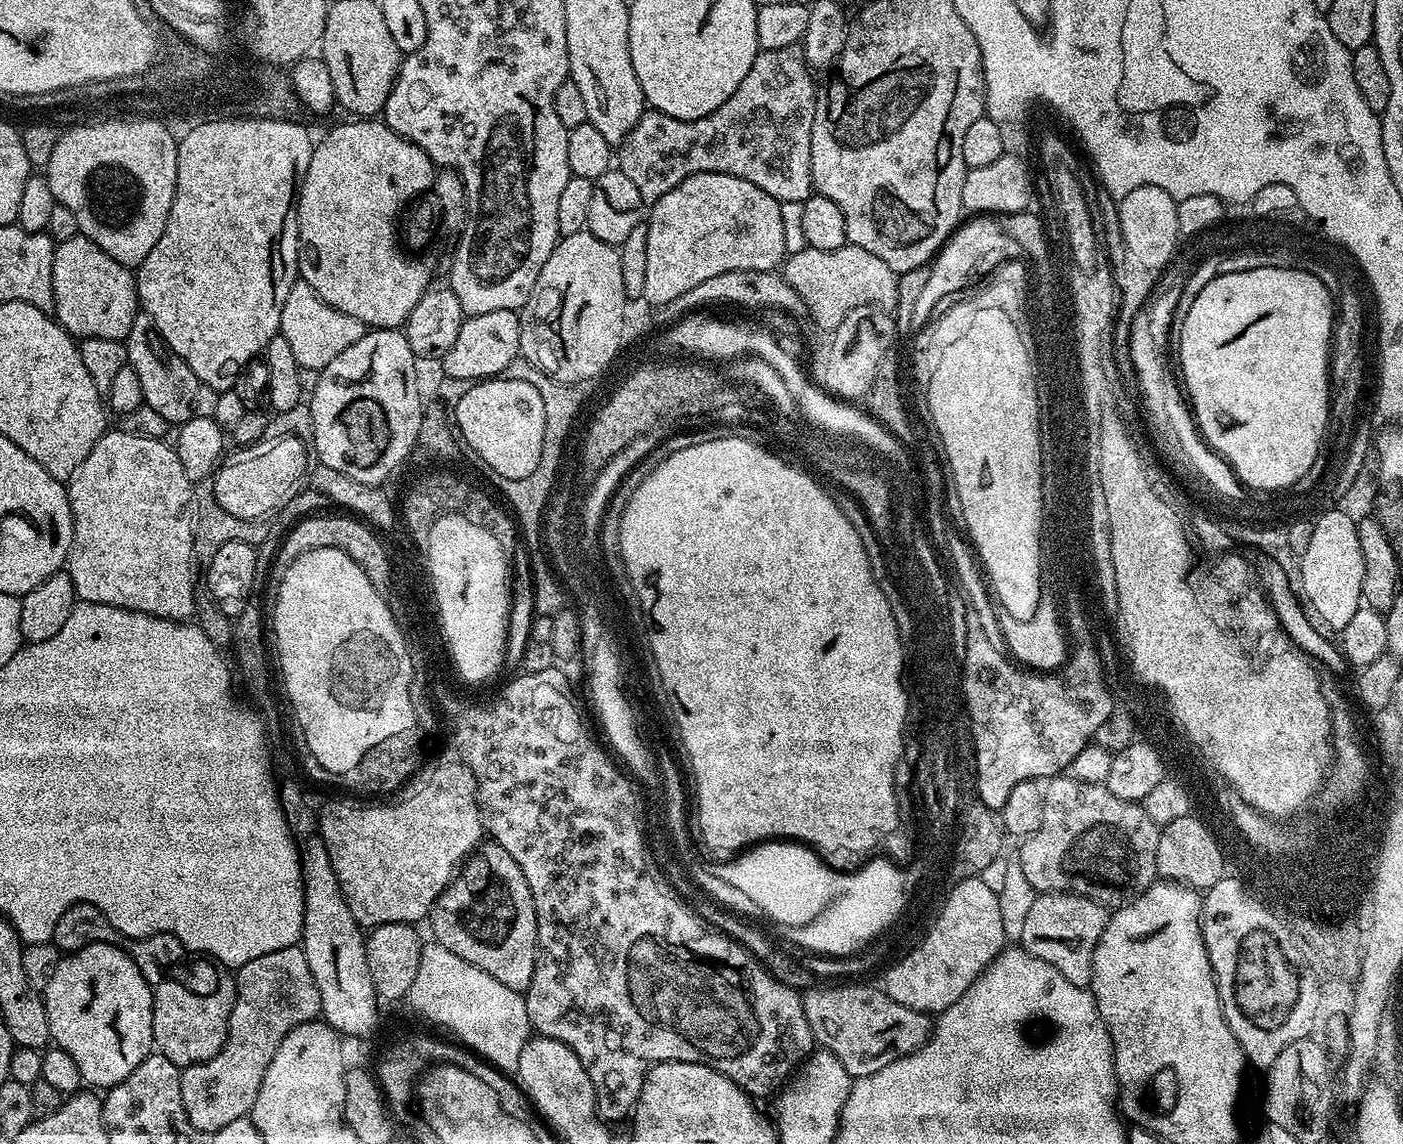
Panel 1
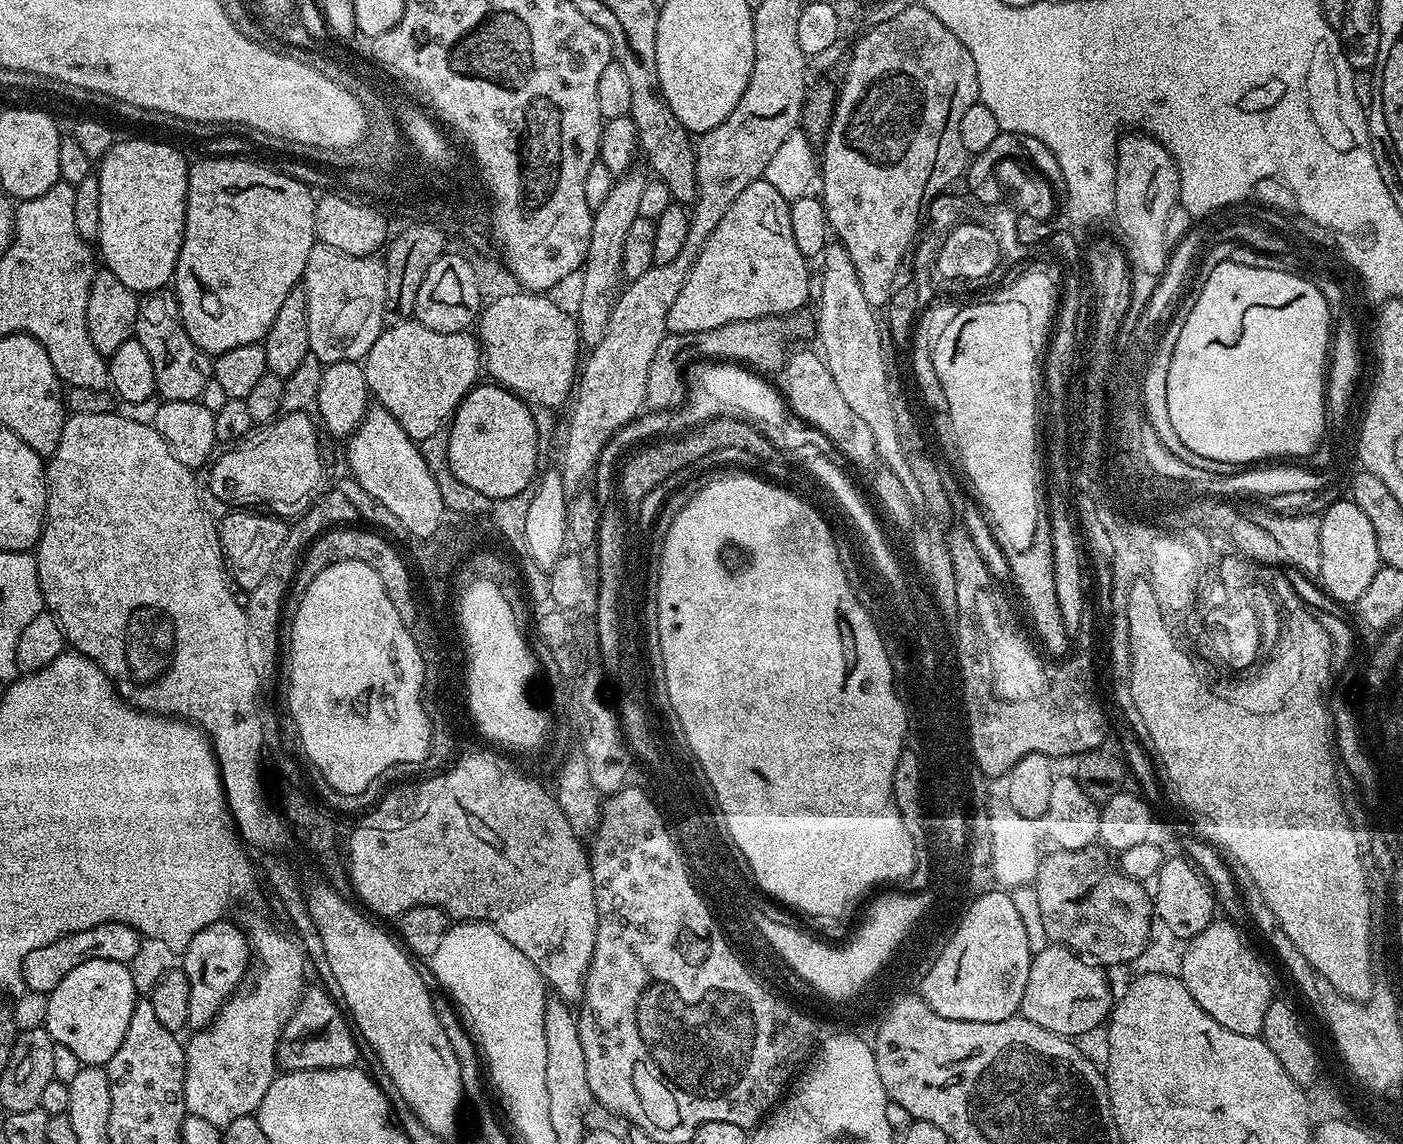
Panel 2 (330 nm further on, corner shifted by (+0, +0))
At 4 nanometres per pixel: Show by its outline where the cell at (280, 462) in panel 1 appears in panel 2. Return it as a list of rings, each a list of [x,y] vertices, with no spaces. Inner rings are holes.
[[[307,412],[283,413],[255,433],[253,444],[240,442],[221,451],[207,469],[209,490],[222,503],[228,504],[224,506],[236,510],[263,510],[281,518],[301,515],[325,487],[324,460],[320,457],[320,440],[316,437],[317,425],[314,420],[312,425],[311,419],[313,417]]]

